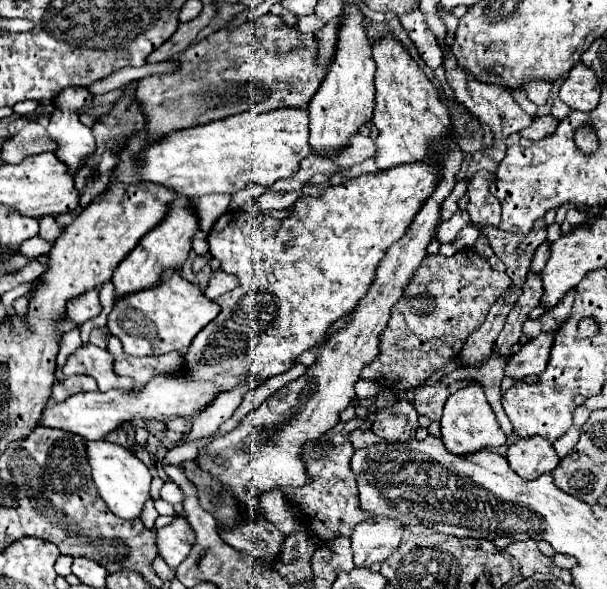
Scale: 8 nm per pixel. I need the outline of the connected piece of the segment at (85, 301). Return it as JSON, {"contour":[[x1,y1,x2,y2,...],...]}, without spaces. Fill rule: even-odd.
{"contour":[[93,288,91,292,83,292,81,296,75,296,67,304,69,318,75,324,83,324,89,318,95,318,101,312,101,302,99,302,99,290]]}

